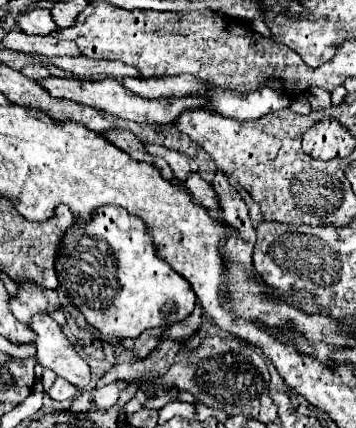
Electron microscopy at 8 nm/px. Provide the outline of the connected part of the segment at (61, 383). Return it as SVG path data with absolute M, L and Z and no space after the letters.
M57 377L57 381L53 383L53 387L51 387L47 393L49 393L49 397L55 399L55 401L67 401L67 399L73 399L73 397L75 397L77 387L71 385L71 383L67 383L65 379Z

